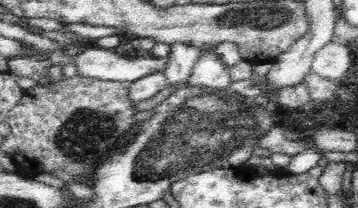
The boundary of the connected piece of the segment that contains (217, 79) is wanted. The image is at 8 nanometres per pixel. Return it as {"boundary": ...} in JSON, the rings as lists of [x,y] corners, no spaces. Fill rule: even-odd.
{"boundary":[[[204,50],[186,82],[186,88],[205,87],[212,91],[224,91],[231,87],[230,71],[222,62],[218,61],[216,54],[211,50]]]}

